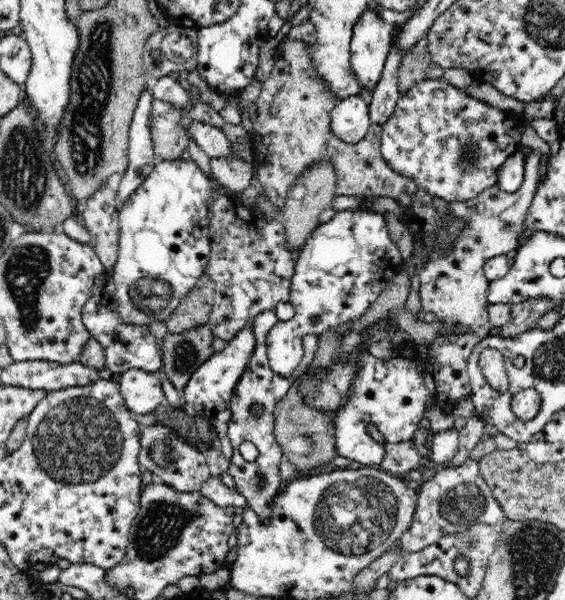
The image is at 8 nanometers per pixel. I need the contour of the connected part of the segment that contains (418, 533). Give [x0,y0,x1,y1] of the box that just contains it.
[400,457,506,552]

